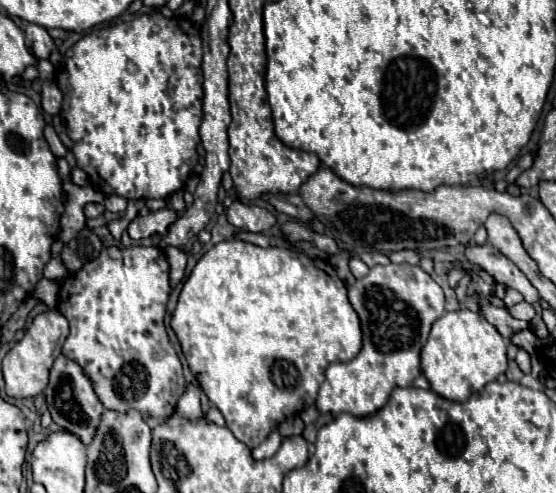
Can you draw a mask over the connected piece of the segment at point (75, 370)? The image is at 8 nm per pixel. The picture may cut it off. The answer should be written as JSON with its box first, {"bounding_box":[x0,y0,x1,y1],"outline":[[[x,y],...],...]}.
{"bounding_box":[44,354,104,444],"outline":[[[60,354],[56,358],[52,370],[50,370],[50,382],[48,382],[46,390],[44,390],[44,396],[46,396],[52,420],[60,428],[72,430],[76,436],[80,436],[80,440],[84,444],[92,442],[92,438],[96,434],[96,426],[100,422],[100,414],[104,412],[104,406],[102,406],[100,398],[94,392],[92,380],[84,374],[84,368],[78,362],[74,362],[74,360]]]}

